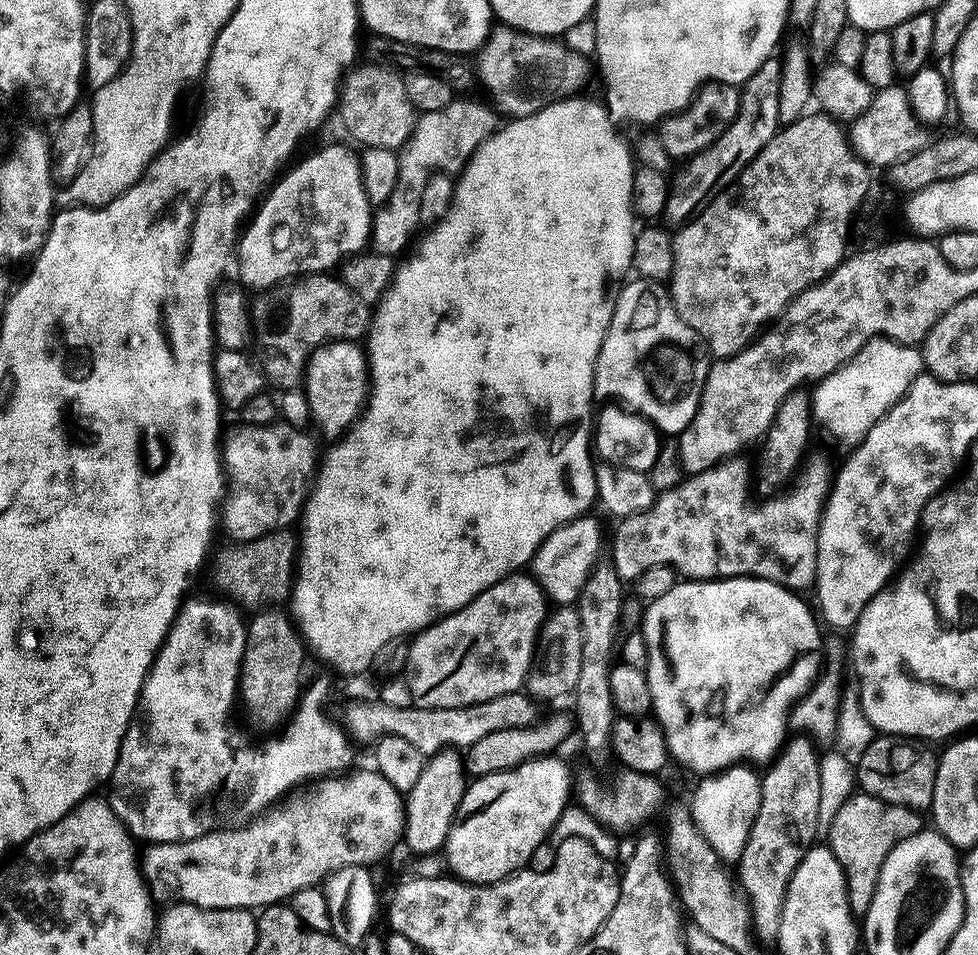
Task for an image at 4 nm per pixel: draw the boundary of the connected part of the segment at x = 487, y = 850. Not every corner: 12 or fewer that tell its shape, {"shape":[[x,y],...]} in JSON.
{"shape":[[556,754],[475,777],[444,839],[451,875],[521,871],[569,807]]}

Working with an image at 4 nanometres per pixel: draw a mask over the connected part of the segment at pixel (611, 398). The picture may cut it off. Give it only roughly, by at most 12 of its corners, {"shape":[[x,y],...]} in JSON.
{"shape":[[659,283],[614,300],[592,395],[678,434],[710,353]]}

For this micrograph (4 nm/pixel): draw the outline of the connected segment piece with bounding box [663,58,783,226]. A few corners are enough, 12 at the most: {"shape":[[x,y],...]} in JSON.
{"shape":[[783,63],[744,81],[732,125],[677,171],[663,219],[683,225],[781,127]]}

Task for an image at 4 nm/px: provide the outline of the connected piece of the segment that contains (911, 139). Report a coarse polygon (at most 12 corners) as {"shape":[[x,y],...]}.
{"shape":[[903,87],[851,121],[865,164],[888,170],[929,143]]}

